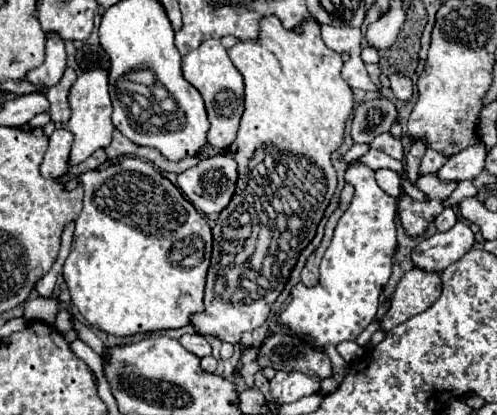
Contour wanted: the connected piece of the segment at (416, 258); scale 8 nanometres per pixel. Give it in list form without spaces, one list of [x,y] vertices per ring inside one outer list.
[[[457,222],[447,232],[437,232],[425,238],[411,254],[411,260],[421,270],[443,272],[449,264],[457,262],[465,252],[473,248],[475,236],[465,222]]]

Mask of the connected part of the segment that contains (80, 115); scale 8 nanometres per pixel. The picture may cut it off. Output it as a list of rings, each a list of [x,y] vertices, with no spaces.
[[[93,68],[77,78],[77,82],[71,88],[69,94],[69,106],[71,106],[71,118],[67,122],[67,128],[73,132],[75,142],[71,150],[71,164],[79,164],[85,158],[89,158],[95,150],[109,146],[111,134],[113,134],[113,122],[111,122],[111,98],[109,98],[109,72],[105,68]]]

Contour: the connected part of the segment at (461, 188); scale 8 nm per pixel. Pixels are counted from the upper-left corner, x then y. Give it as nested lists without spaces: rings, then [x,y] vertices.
[[[463,180],[463,182],[459,182],[459,186],[455,188],[455,192],[445,200],[445,204],[453,206],[453,204],[457,204],[457,202],[461,202],[463,198],[469,198],[469,196],[477,196],[477,188],[473,186],[471,180]]]

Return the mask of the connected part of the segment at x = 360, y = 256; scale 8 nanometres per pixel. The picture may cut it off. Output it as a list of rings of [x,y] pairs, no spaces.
[[[351,164],[345,172],[345,180],[355,186],[355,196],[353,196],[349,210],[341,216],[335,228],[335,236],[321,260],[319,284],[313,288],[297,284],[291,292],[293,296],[291,304],[279,316],[281,324],[289,326],[297,334],[311,336],[317,346],[323,346],[331,359],[332,368],[333,360],[337,356],[337,345],[343,341],[356,340],[357,334],[361,334],[369,326],[369,322],[375,318],[377,308],[379,308],[379,294],[391,276],[393,254],[397,246],[395,242],[395,200],[377,186],[375,172],[365,164]]]

